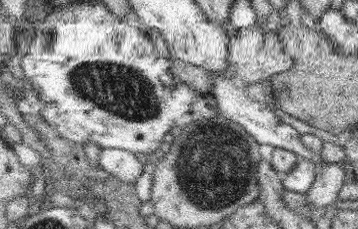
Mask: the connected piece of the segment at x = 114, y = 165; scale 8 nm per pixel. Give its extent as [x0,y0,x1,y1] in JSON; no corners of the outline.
[101,149,143,185]

